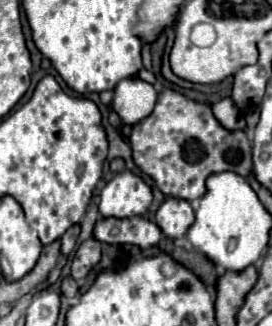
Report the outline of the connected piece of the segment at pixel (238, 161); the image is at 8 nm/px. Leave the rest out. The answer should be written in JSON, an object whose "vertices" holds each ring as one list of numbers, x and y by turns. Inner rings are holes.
{"vertices":[[177,91,159,95,149,117,133,125,129,135,133,159,143,173,151,175,167,197,197,201,207,193,207,177,213,173,235,171,241,177,253,173,251,145,245,131,225,129,213,115,211,105,187,99]]}

